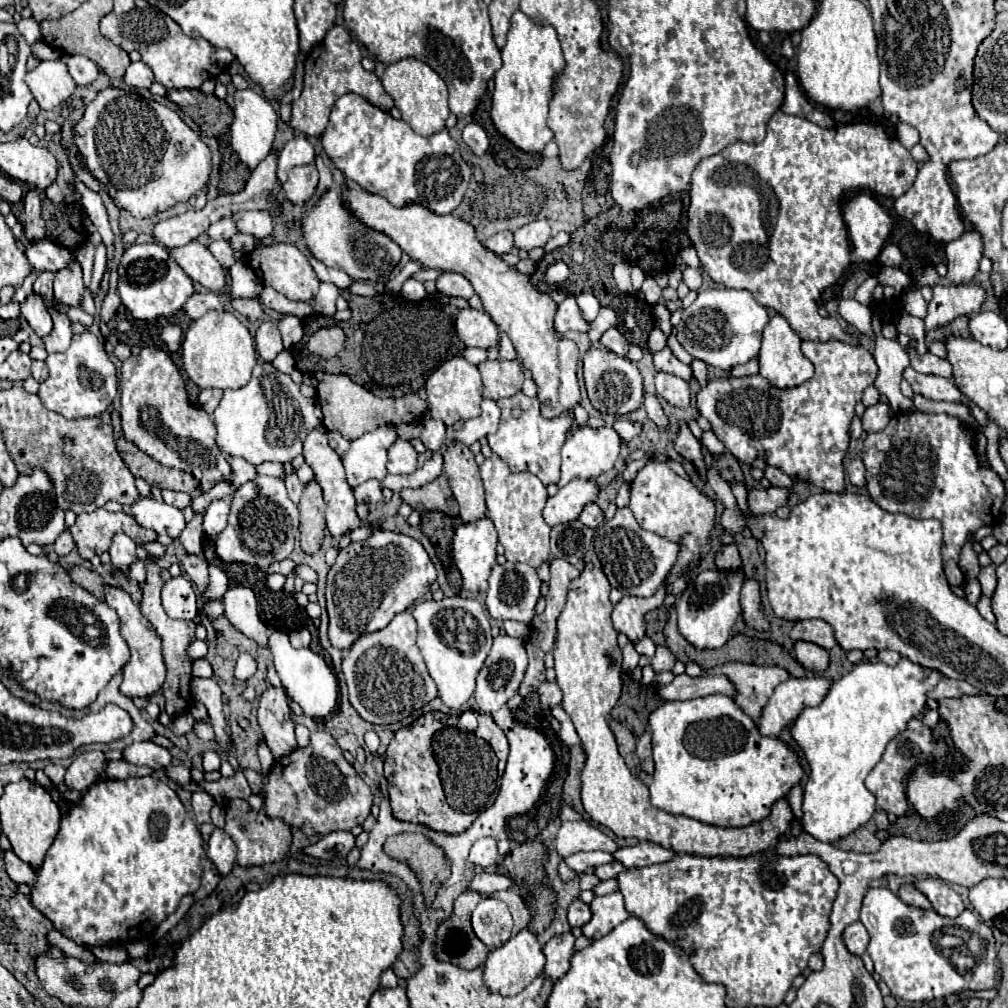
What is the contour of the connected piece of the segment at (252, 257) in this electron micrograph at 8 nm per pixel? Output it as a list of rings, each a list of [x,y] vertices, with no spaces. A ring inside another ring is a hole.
[[[256,244],[256,248],[244,258],[246,264],[256,272],[256,276],[260,278],[260,282],[264,286],[270,286],[274,290],[278,290],[280,294],[284,294],[288,300],[302,300],[302,302],[310,302],[316,294],[318,294],[318,286],[320,280],[314,272],[314,268],[310,266],[308,258],[304,256],[304,252],[300,252],[294,244]]]

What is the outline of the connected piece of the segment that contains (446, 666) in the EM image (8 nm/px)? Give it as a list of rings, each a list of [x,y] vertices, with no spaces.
[[[442,598],[440,602],[436,600],[422,600],[414,606],[412,610],[416,622],[418,622],[418,646],[420,652],[426,660],[428,672],[432,676],[432,680],[438,686],[438,696],[442,698],[442,702],[450,708],[450,710],[460,710],[462,704],[468,702],[468,698],[474,694],[474,678],[480,672],[490,648],[492,648],[492,636],[490,636],[490,622],[488,622],[488,614],[486,608],[474,600],[474,598]]]

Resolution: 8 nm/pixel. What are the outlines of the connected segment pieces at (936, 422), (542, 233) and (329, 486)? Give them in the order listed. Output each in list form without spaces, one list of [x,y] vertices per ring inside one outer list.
[[[894,414],[882,432],[870,432],[864,440],[862,460],[866,466],[866,490],[870,498],[888,512],[902,512],[910,518],[936,518],[942,522],[944,542],[942,558],[944,572],[950,586],[964,586],[964,574],[958,566],[962,544],[982,526],[994,526],[1000,522],[1000,508],[1006,500],[1004,482],[996,472],[984,468],[972,446],[974,432],[968,430],[958,418],[948,414]]]
[[[536,220],[514,232],[514,246],[518,250],[532,250],[538,246],[544,246],[550,240],[550,236],[552,234],[550,234],[548,220]]]
[[[324,426],[314,428],[306,436],[306,440],[304,440],[304,460],[314,470],[316,482],[320,484],[320,488],[324,492],[324,500],[326,500],[326,526],[328,526],[330,534],[332,536],[342,536],[342,534],[348,534],[350,530],[354,530],[358,526],[368,526],[354,512],[356,500],[354,500],[352,488],[346,482],[344,466],[342,466],[340,456],[336,456],[336,452],[332,452],[332,448],[328,446],[328,430]]]

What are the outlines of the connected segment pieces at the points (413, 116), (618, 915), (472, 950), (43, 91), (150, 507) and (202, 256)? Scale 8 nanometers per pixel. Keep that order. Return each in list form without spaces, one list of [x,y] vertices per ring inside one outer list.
[[[404,58],[400,62],[390,64],[382,76],[384,90],[392,96],[394,106],[402,112],[402,120],[410,124],[418,134],[430,136],[444,128],[444,122],[450,114],[448,110],[448,90],[444,80],[422,60]]]
[[[612,892],[606,896],[594,898],[590,904],[590,910],[592,910],[592,918],[588,924],[582,926],[582,934],[588,940],[600,940],[614,926],[630,918],[630,914],[624,908],[624,898],[620,896],[620,892]]]
[[[466,890],[464,894],[460,894],[454,900],[452,916],[442,920],[436,934],[434,934],[434,956],[436,956],[436,960],[452,962],[462,970],[474,970],[474,968],[482,966],[484,956],[490,952],[490,948],[478,940],[478,936],[474,934],[474,930],[470,926],[470,912],[476,908],[476,904],[480,900],[482,900],[482,896],[478,892],[472,892],[472,890]]]
[[[60,60],[40,62],[26,74],[26,84],[44,110],[52,110],[58,104],[66,102],[76,88],[76,82]]]
[[[152,494],[138,496],[132,504],[124,504],[124,512],[130,514],[142,528],[152,528],[158,534],[168,534],[172,538],[178,538],[186,526],[178,508],[158,502]]]
[[[194,240],[182,248],[172,248],[170,256],[184,268],[184,272],[194,282],[200,282],[204,288],[214,292],[226,286],[226,276],[222,272],[222,266],[204,244]]]

